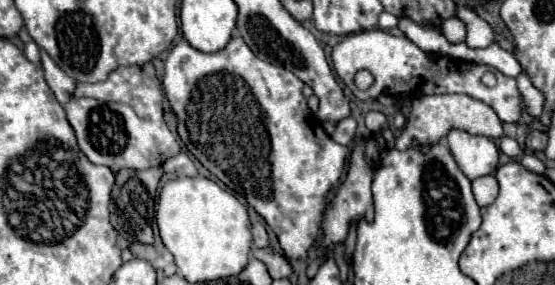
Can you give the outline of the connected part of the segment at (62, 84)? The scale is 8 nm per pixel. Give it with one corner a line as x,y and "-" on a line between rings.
42,51
42,57
40,57
40,63
42,63
42,71
44,71
44,79
48,83
48,87
54,91
56,99
64,105
68,101
68,97
74,93
74,79
70,75
66,75
54,61
52,57

